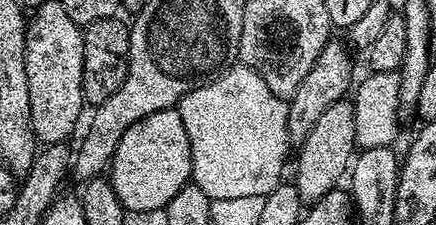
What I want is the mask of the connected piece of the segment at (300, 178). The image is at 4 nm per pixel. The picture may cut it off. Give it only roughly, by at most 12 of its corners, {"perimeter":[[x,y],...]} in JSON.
{"perimeter":[[353,100],[332,103],[300,144],[303,206],[339,188],[356,156]]}

